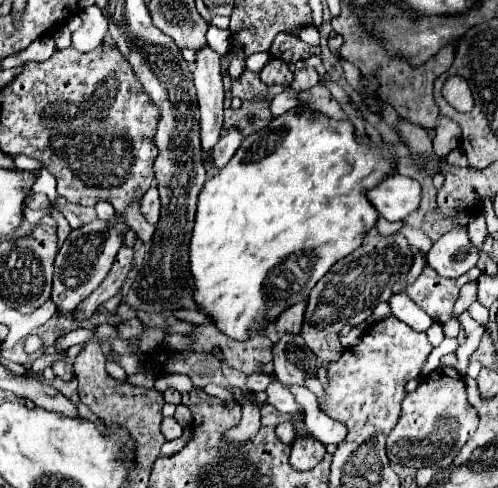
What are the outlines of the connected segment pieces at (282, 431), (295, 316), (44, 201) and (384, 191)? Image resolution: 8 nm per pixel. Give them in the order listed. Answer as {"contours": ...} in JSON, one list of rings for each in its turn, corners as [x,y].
{"contours":[[[[281,423],[275,427],[275,433],[277,437],[283,441],[283,443],[293,443],[293,437],[295,437],[295,431],[293,431],[293,425],[291,423]]],[[[299,301],[299,305],[291,305],[277,319],[277,329],[287,333],[299,333],[303,325],[303,309],[307,309],[307,301]]],[[[31,193],[27,199],[25,199],[25,205],[29,209],[49,209],[51,207],[51,201],[47,195],[41,195],[41,193]]],[[[397,173],[371,189],[367,199],[387,221],[403,221],[421,203],[421,185],[417,179]]]]}

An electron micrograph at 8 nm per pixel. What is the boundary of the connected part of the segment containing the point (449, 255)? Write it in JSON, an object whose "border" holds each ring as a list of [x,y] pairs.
{"border":[[[455,225],[427,253],[427,263],[441,277],[461,277],[479,261],[479,249],[473,247],[467,225]]]}

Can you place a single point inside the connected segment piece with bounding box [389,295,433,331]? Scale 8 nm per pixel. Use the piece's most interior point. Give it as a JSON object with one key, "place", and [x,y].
{"place":[403,308]}

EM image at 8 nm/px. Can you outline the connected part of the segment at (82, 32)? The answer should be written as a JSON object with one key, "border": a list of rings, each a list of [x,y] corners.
{"border":[[[89,5],[87,9],[83,9],[79,17],[83,19],[83,25],[73,33],[71,47],[87,53],[103,43],[103,37],[107,33],[107,17],[103,17],[97,5]]]}

